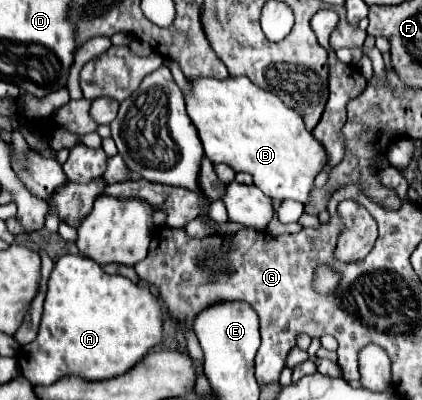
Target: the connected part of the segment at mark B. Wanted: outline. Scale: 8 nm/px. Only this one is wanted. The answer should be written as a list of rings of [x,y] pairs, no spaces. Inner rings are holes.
[[[228,76],[224,80],[216,78],[194,78],[188,80],[190,92],[184,96],[186,110],[192,124],[198,130],[204,156],[212,164],[228,164],[234,172],[248,172],[254,178],[254,184],[274,200],[298,200],[308,202],[308,192],[314,188],[314,178],[320,170],[326,168],[326,152],[322,144],[304,128],[302,116],[288,108],[278,96],[272,96],[268,90],[258,88],[246,76]]]

